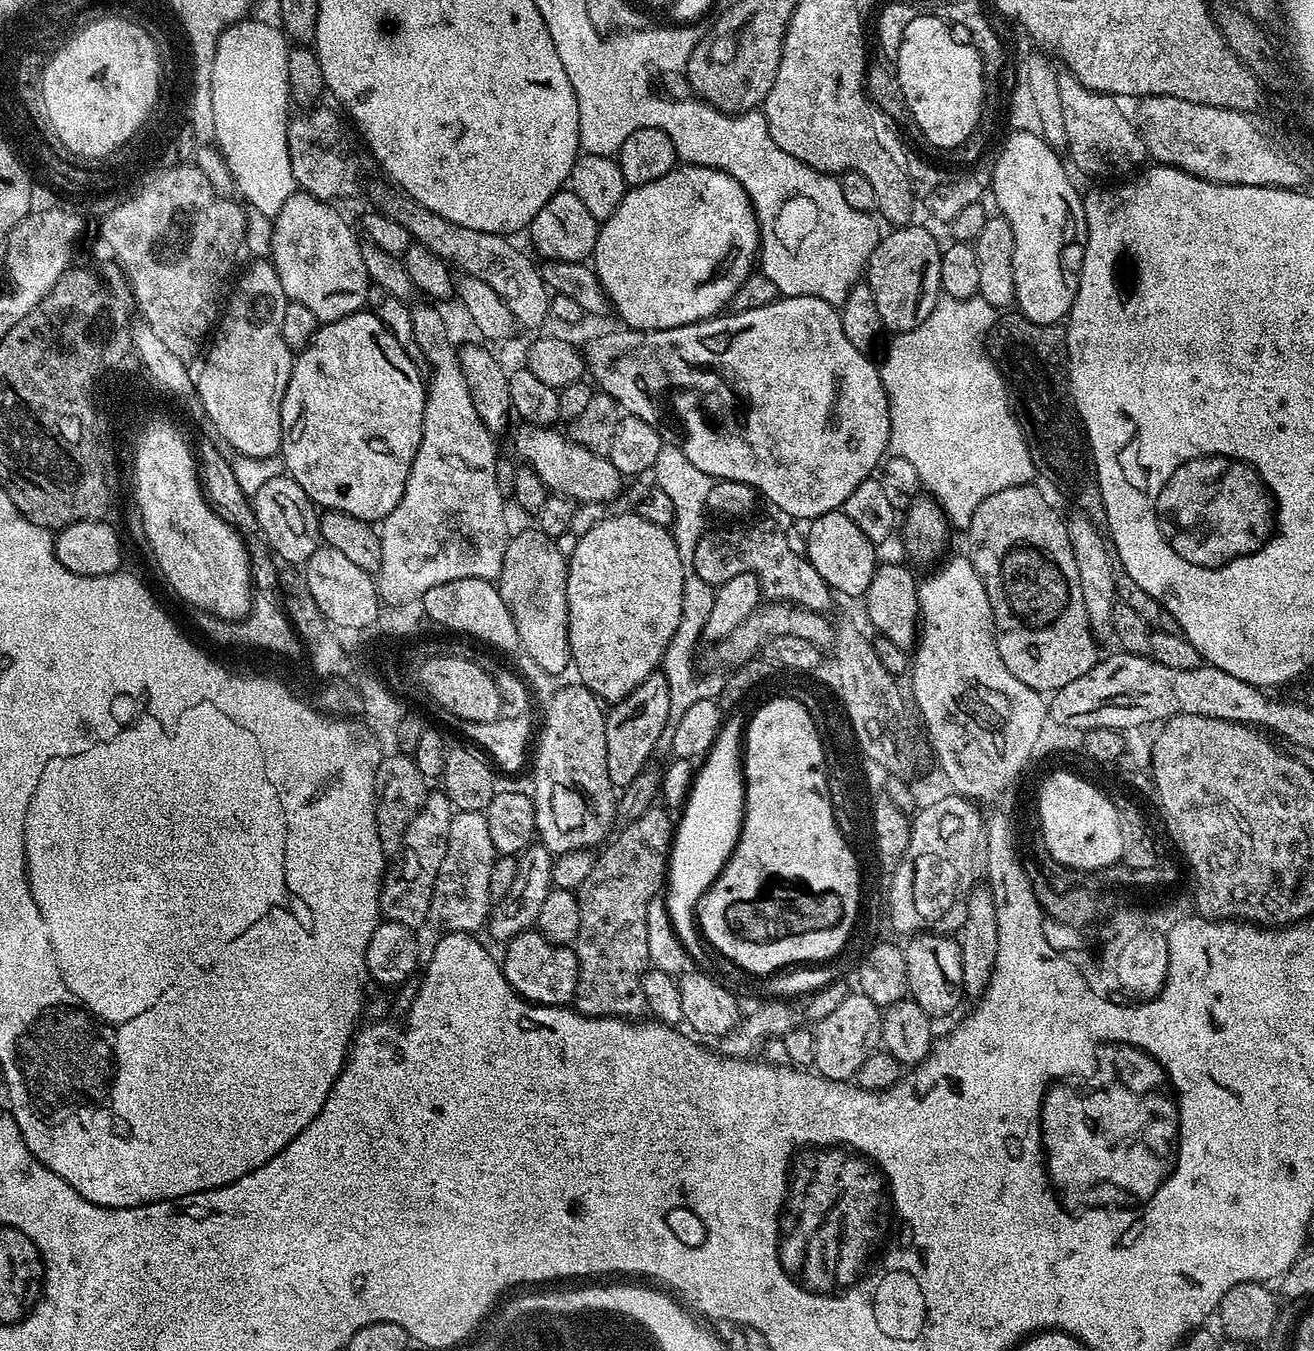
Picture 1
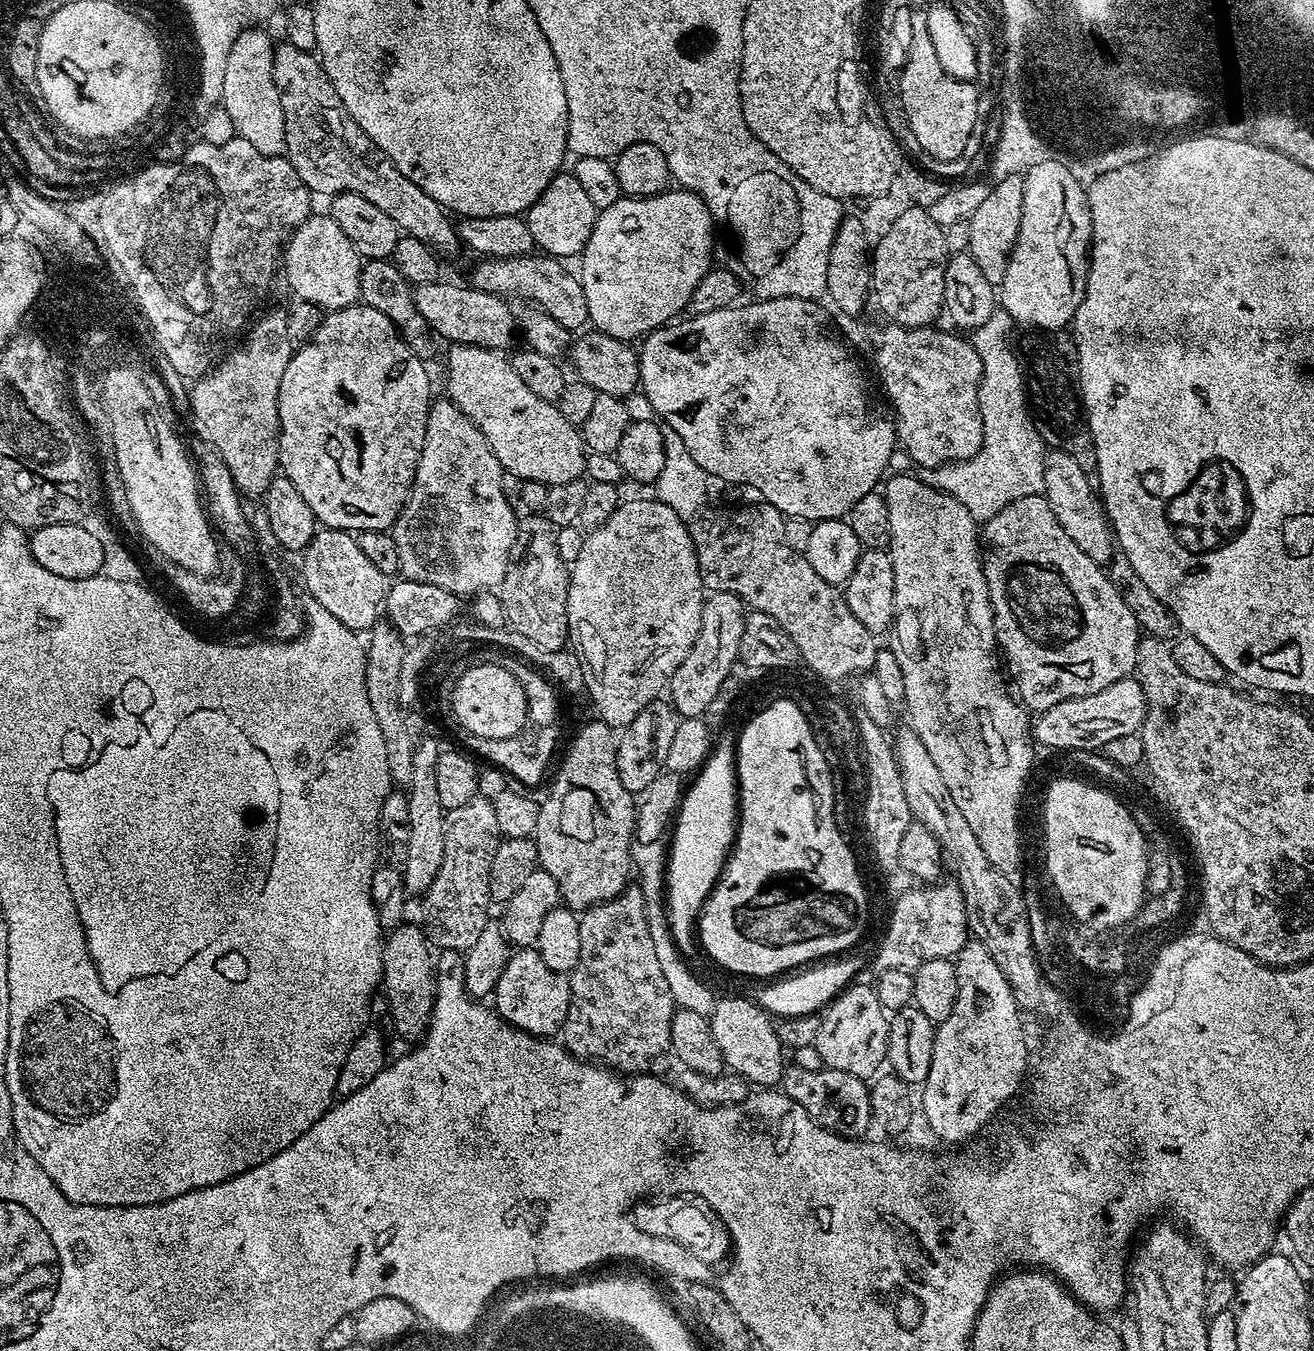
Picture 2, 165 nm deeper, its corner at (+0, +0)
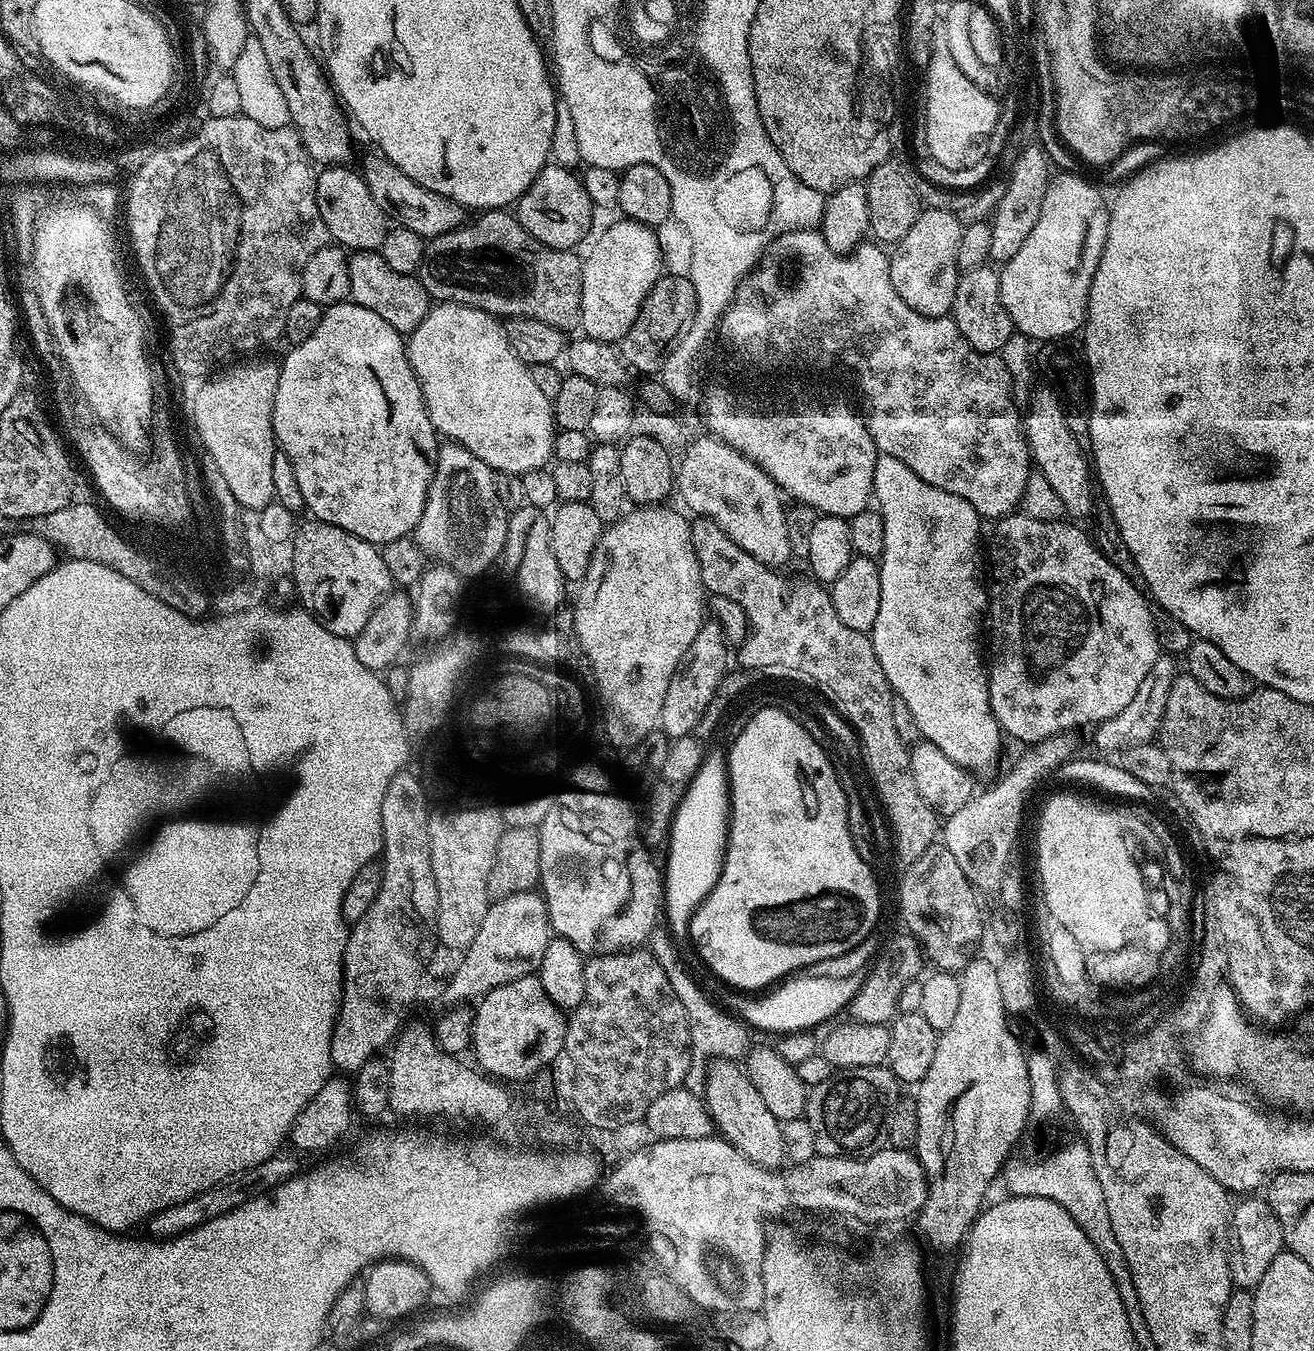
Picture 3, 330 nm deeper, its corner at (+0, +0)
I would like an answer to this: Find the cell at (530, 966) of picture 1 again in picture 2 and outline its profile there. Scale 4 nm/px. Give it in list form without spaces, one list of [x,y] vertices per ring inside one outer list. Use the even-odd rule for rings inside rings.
[[[524,946],[509,955],[496,984],[495,998],[494,1010],[508,1024],[532,1036],[552,1038],[559,1033],[562,1022],[566,1022],[566,1010],[570,1006],[568,976],[550,970],[535,947]]]

